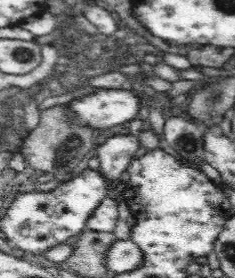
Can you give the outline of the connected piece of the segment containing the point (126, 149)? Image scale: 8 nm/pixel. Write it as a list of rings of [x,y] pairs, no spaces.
[[[111,135],[101,145],[96,145],[94,155],[99,160],[98,170],[103,172],[107,180],[107,195],[120,203],[122,191],[116,189],[121,182],[121,169],[128,167],[134,152],[140,146],[133,135]]]

